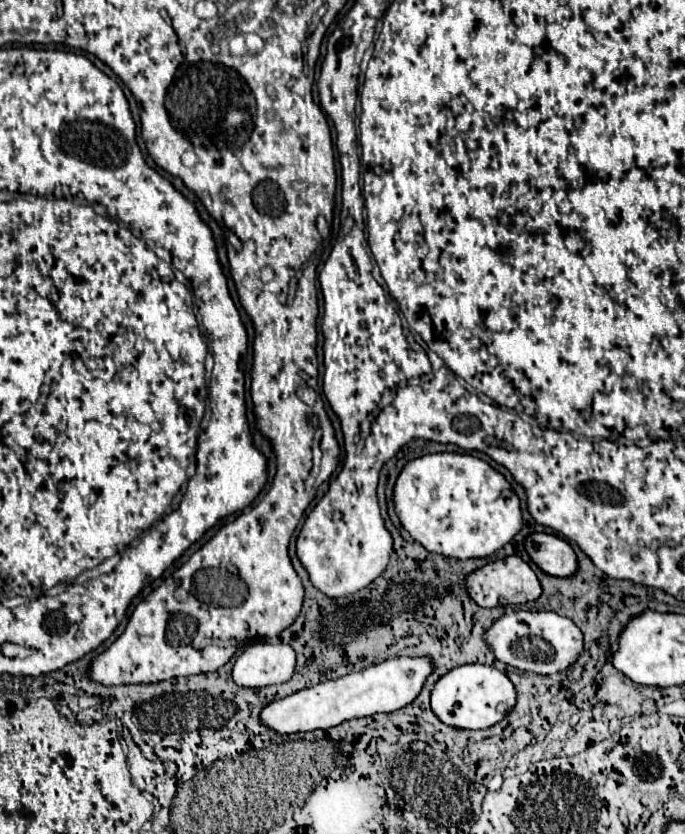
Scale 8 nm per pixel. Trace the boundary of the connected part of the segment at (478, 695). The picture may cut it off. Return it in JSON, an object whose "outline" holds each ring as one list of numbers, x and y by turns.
{"outline":[[465,665,443,675,431,691,433,713,457,729,487,729,499,723,517,703,517,691,509,677,489,665]]}

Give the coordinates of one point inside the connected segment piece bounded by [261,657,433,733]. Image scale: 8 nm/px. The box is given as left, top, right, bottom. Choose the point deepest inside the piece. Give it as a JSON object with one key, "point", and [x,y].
{"point":[388,686]}

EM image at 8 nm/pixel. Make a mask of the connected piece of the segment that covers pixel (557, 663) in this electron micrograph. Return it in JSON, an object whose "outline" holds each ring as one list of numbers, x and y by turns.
{"outline":[[513,611,503,615,493,627,485,633,485,641,493,647,493,653,499,661,521,669,533,671,539,675,551,675,571,667,583,653,583,633,567,617,561,617,551,611]]}

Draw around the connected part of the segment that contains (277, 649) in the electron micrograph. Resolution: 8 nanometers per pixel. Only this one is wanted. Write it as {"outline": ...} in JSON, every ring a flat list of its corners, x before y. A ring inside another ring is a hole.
{"outline":[[255,643,243,649,233,665,233,681,239,687,261,689,285,683,295,673,295,651,285,643]]}

